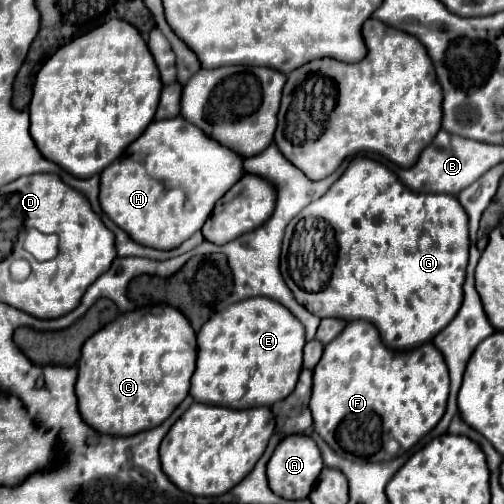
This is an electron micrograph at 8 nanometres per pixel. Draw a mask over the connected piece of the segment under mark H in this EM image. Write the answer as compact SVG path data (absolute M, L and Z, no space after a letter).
M174 117L174 119L162 119L162 121L152 121L146 131L134 141L128 145L128 149L122 153L122 157L118 157L112 165L108 165L102 173L100 173L100 205L102 209L110 215L110 219L120 227L124 229L136 243L142 243L142 245L148 245L148 247L154 247L154 249L174 249L178 247L180 243L184 243L188 237L192 237L196 231L202 229L204 221L208 219L208 215L212 213L216 201L244 175L244 157L242 155L236 155L236 151L228 151L222 143L216 143L212 139L208 139L208 135L204 135L204 131L200 131L194 123L188 123L184 121L184 117Z

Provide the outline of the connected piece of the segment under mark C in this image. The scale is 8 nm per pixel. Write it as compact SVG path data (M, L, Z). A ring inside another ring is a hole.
M158 303L118 315L82 347L78 407L88 425L108 435L134 435L160 425L182 403L196 365L196 333L184 313Z

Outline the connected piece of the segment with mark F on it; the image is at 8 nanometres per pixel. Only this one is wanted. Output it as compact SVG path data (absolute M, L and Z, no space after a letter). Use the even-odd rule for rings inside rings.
M356 319L350 321L344 331L324 347L324 355L314 367L314 389L310 409L314 427L320 437L340 455L352 455L366 461L388 461L414 443L418 443L444 415L446 399L450 391L448 367L434 343L422 343L408 351L396 351L382 345L380 335L372 323Z

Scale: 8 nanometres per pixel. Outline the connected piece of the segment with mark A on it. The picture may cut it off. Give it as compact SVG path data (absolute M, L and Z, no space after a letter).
M286 435L278 447L274 449L270 461L268 461L268 483L270 489L284 497L284 499L306 499L320 475L322 469L322 457L316 441L310 435Z

